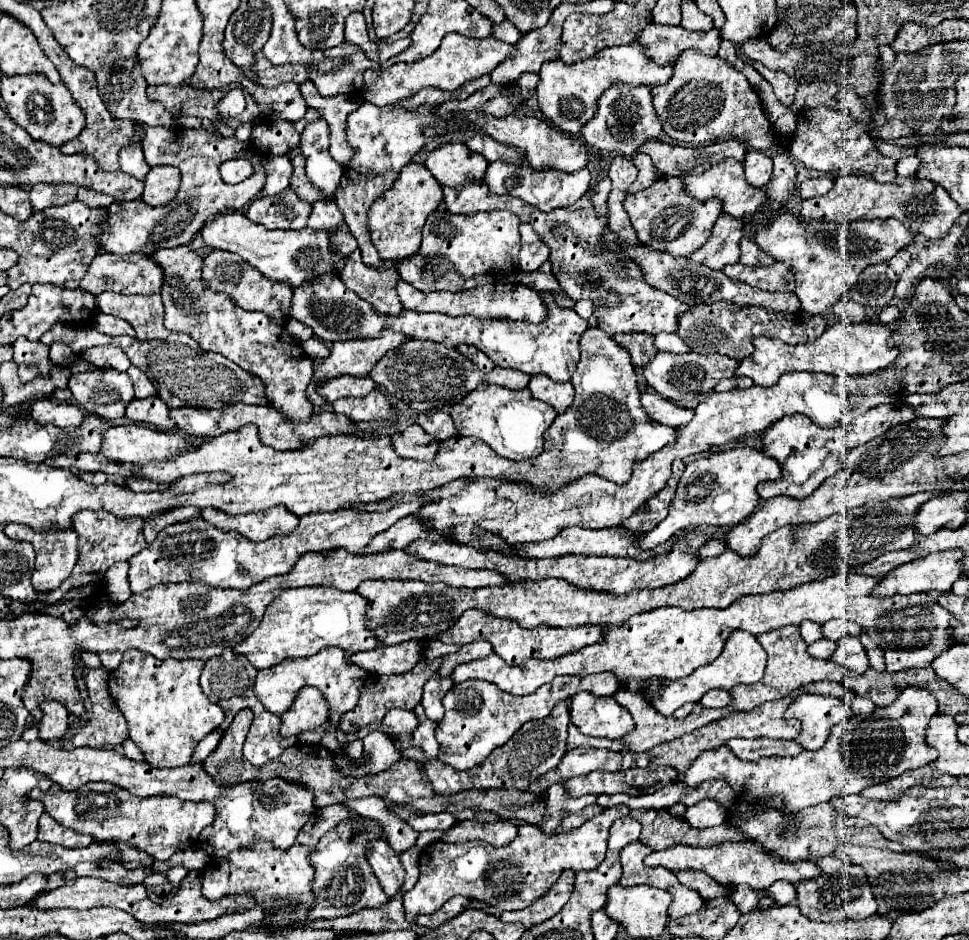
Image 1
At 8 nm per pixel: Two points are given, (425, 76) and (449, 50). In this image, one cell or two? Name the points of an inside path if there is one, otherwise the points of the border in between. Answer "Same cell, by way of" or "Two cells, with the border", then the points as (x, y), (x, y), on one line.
Same cell, by way of (434, 71)

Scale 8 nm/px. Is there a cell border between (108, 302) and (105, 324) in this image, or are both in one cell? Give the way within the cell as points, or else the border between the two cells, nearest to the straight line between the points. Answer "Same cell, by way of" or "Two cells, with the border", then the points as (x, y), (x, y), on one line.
Two cells, with the border (99, 312), (108, 315), (113, 315), (114, 317), (126, 320), (128, 323), (130, 323), (132, 327), (134, 327), (135, 336)

